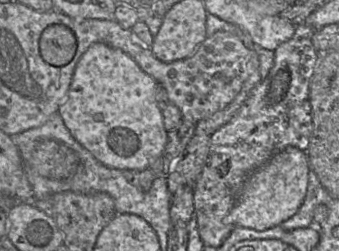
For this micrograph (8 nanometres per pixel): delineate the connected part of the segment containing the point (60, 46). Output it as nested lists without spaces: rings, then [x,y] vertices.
[[[63,24],[45,28],[39,40],[41,57],[53,66],[64,66],[74,57],[77,40],[73,31]]]

